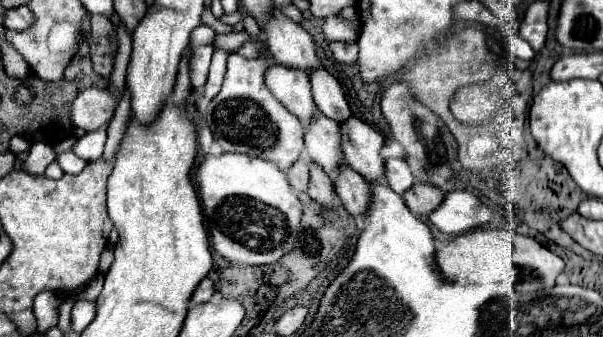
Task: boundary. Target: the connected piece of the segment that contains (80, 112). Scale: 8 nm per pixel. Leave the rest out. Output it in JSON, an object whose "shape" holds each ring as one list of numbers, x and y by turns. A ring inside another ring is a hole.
{"shape":[[85,88,71,106,71,120,77,128,93,132,111,122,115,106,117,98,109,88]]}

